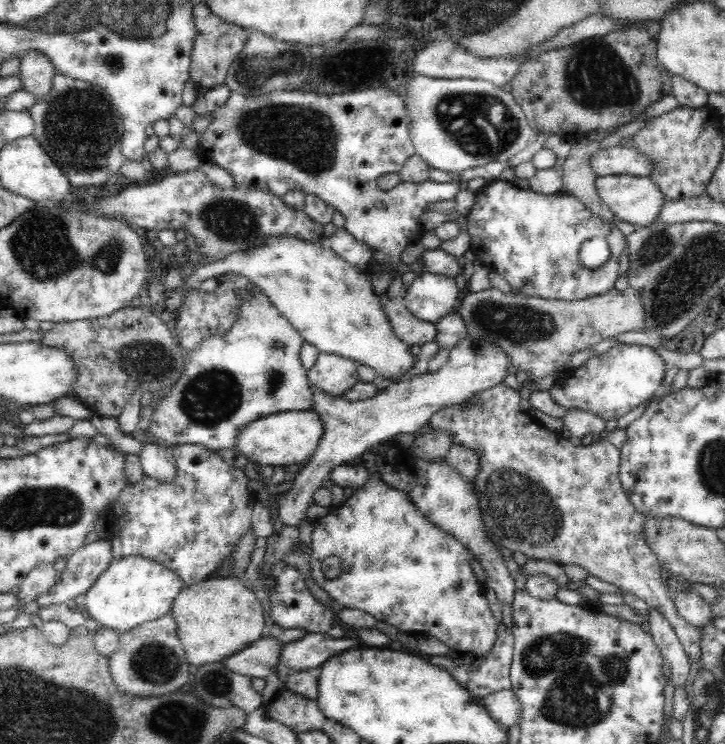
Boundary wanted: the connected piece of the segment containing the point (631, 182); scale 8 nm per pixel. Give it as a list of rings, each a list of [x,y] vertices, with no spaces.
[[[610,175],[596,177],[598,197],[614,212],[617,220],[646,227],[658,217],[665,204],[658,185],[650,177]]]

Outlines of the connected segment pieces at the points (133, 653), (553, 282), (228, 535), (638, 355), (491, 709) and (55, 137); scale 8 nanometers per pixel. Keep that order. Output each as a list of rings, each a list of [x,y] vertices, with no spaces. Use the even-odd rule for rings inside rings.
[[[172,614],[119,633],[118,650],[109,658],[109,669],[122,694],[154,697],[178,691],[188,682],[188,666]]]
[[[497,179],[476,192],[475,202],[467,215],[466,231],[470,236],[470,249],[476,260],[498,272],[507,280],[514,292],[526,296],[577,301],[604,294],[618,280],[618,262],[627,246],[627,237],[618,230],[618,246],[610,248],[610,256],[604,266],[590,270],[580,260],[580,247],[592,237],[608,236],[613,224],[602,221],[590,208],[572,194],[560,192],[553,195],[535,193],[532,189],[520,189],[512,182]]]
[[[178,444],[172,448],[177,477],[171,483],[144,477],[136,484],[129,483],[113,504],[107,537],[115,560],[129,556],[148,558],[166,566],[182,580],[184,586],[209,579],[226,555],[233,553],[238,541],[250,530],[250,518],[255,505],[248,491],[248,477],[202,445]]]
[[[620,342],[604,356],[589,358],[583,365],[573,369],[572,376],[562,384],[562,388],[554,384],[548,391],[558,406],[565,409],[579,408],[605,421],[617,421],[639,404],[652,400],[653,394],[663,388],[668,367],[654,350]]]
[[[513,690],[494,692],[482,698],[481,704],[486,707],[490,717],[508,728],[521,723],[522,709]]]
[[[56,74],[50,94],[35,101],[34,106],[30,108],[30,115],[36,123],[33,136],[45,154],[60,168],[66,181],[70,183],[70,187],[94,186],[99,188],[106,184],[108,176],[119,172],[122,162],[126,160],[121,154],[123,121],[120,112],[114,107],[113,100],[104,90],[86,82]]]

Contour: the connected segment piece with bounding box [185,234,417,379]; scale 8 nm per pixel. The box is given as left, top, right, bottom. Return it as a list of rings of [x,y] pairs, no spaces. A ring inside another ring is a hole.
[[[292,234],[268,236],[260,246],[232,252],[210,265],[193,267],[190,271],[185,288],[198,289],[202,280],[218,277],[224,273],[246,278],[268,297],[270,304],[274,305],[276,311],[286,318],[296,332],[300,333],[302,340],[316,346],[320,353],[339,355],[351,359],[358,365],[370,366],[377,376],[384,376],[384,379],[404,376],[417,360],[416,356],[413,357],[411,354],[410,347],[406,347],[406,344],[402,343],[390,329],[386,313],[378,303],[380,299],[374,294],[366,273],[338,256],[327,243],[302,240]]]

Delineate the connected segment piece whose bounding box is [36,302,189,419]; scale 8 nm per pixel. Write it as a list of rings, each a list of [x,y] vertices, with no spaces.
[[[143,302],[139,307],[125,306],[100,318],[55,323],[50,330],[41,331],[36,343],[50,349],[60,349],[70,356],[76,369],[76,378],[66,396],[79,400],[98,416],[113,419],[120,416],[134,393],[140,393],[142,396],[145,392],[150,392],[153,396],[166,396],[182,378],[189,353],[174,337],[172,326],[153,313],[147,302]]]

